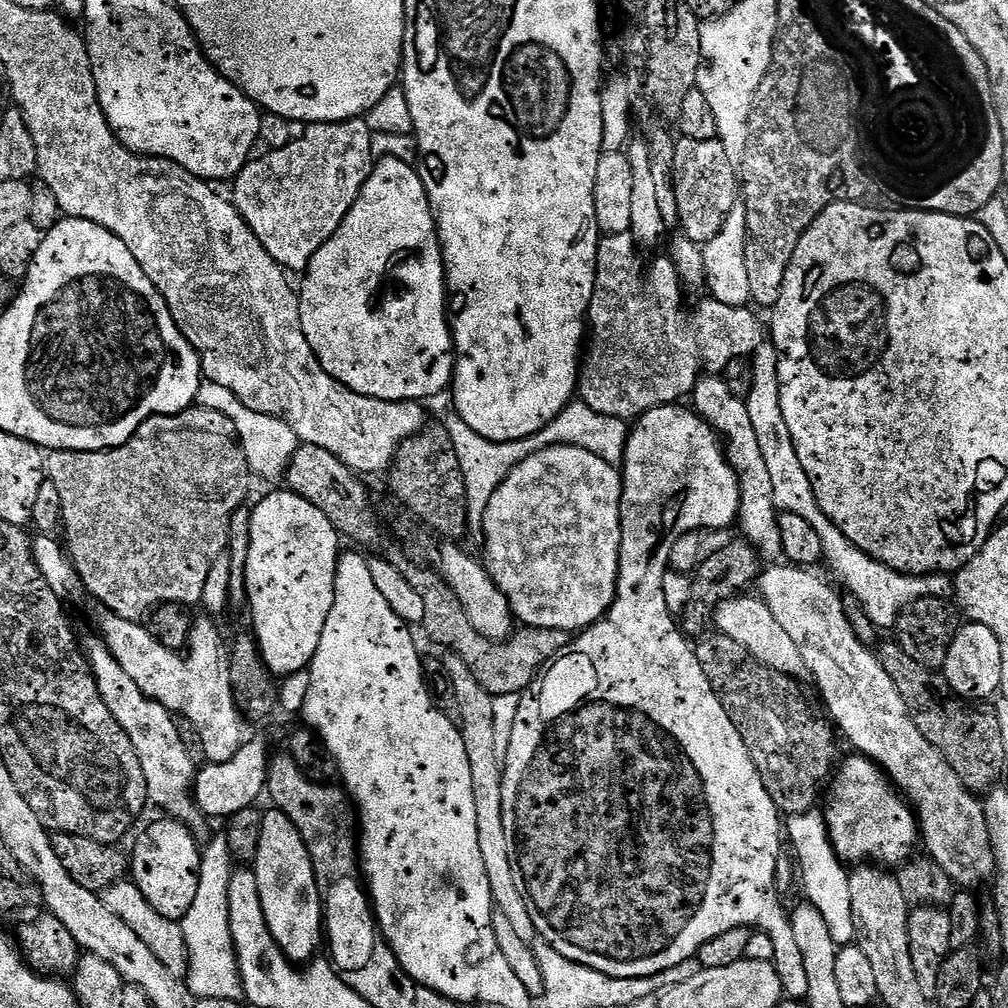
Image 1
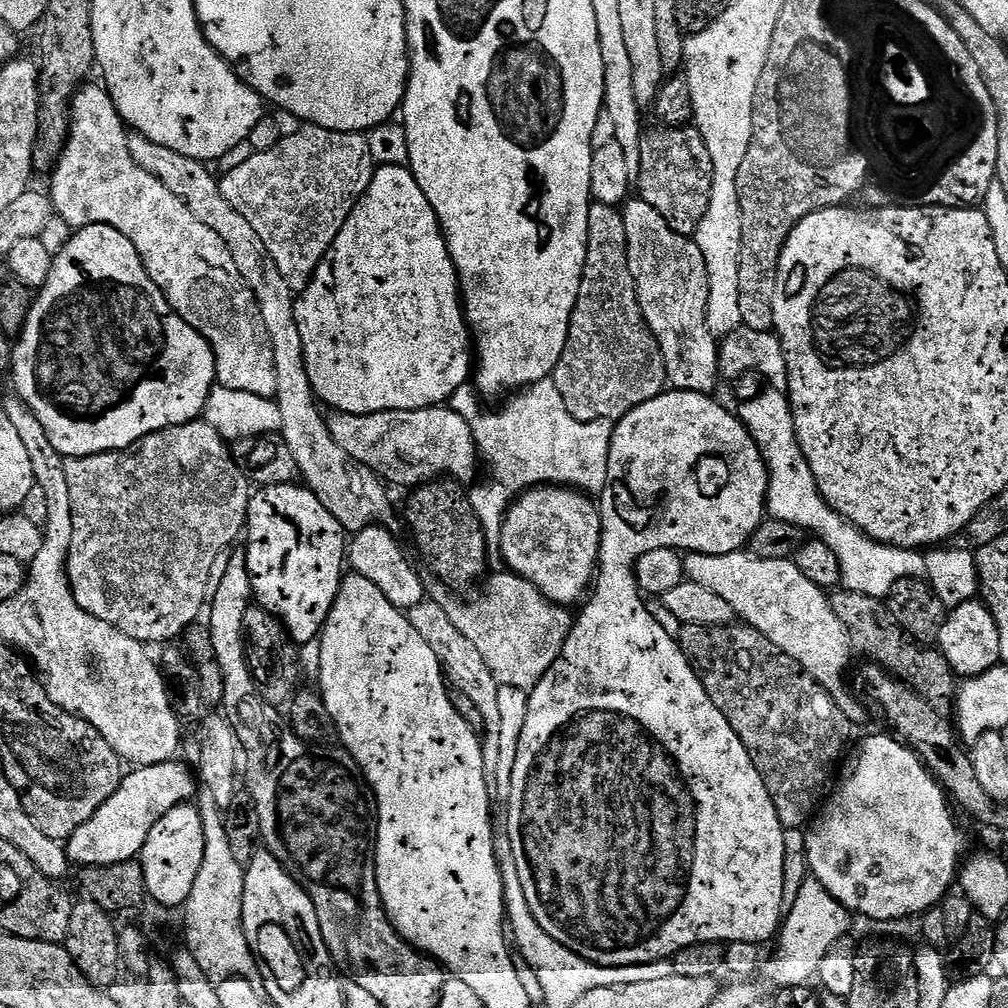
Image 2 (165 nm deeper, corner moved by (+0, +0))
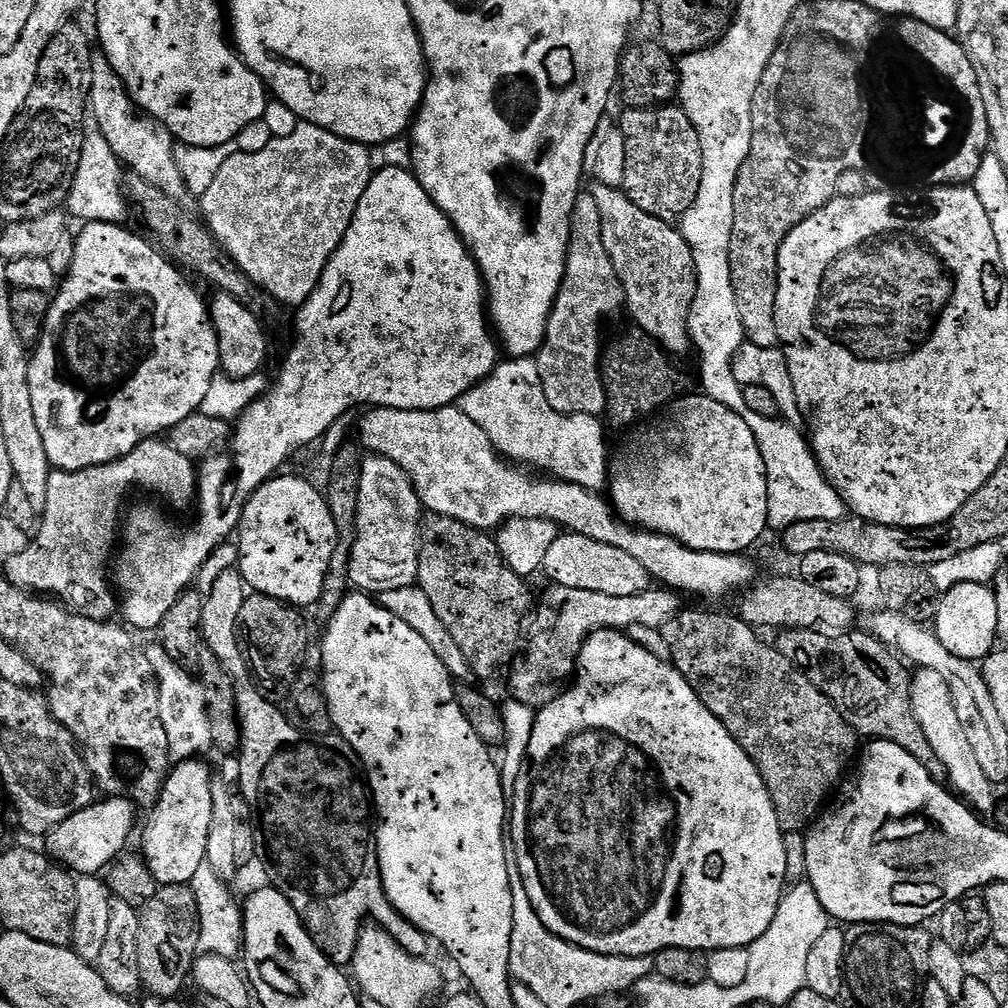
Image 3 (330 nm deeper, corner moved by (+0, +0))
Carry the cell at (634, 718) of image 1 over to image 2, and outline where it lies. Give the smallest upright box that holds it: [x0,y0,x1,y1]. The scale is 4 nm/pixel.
[506,390,786,968]

